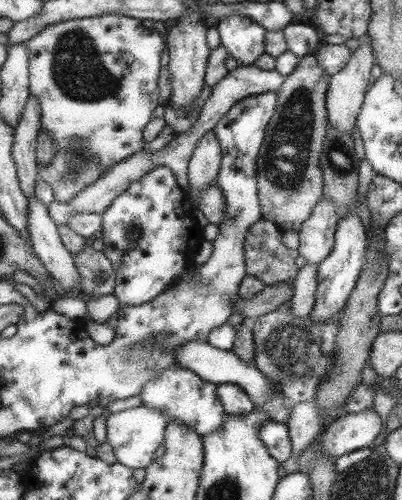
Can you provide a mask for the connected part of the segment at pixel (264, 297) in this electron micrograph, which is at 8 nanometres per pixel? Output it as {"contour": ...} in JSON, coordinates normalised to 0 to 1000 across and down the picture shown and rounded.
{"contour":[[[726,560],[719,568],[699,564],[677,572],[657,572],[657,578],[624,594],[624,600],[592,596],[582,622],[597,626],[604,636],[639,636],[689,620],[697,610],[714,608],[724,600],[726,588]]]}

